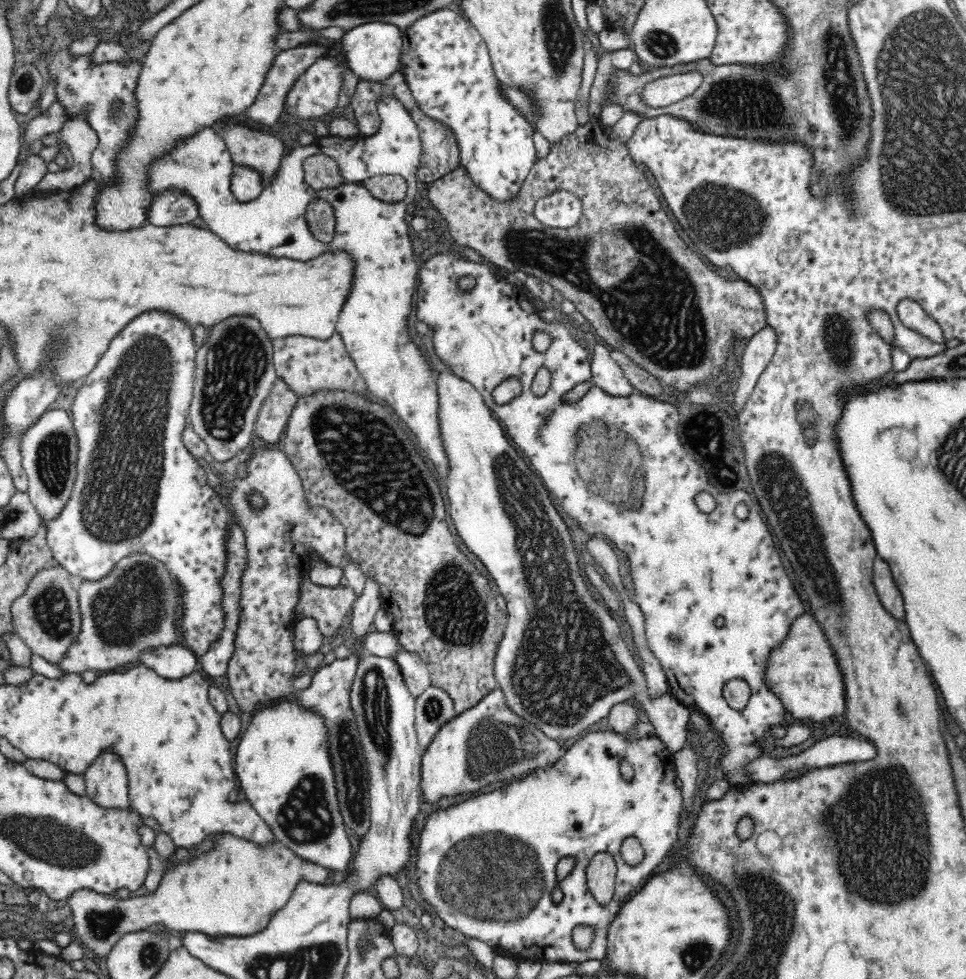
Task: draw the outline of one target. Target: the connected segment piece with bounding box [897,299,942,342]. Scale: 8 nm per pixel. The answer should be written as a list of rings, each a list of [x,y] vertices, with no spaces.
[[[905,299],[897,305],[897,316],[902,324],[932,342],[942,340],[942,329],[922,306],[914,300]]]

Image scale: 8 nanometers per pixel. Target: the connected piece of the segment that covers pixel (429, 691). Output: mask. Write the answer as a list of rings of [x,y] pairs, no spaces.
[[[428,686],[422,694],[415,697],[414,728],[421,748],[425,749],[441,726],[455,717],[454,703],[444,690]]]

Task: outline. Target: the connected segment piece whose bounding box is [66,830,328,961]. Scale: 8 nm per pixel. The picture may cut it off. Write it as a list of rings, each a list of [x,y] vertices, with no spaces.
[[[222,830],[222,832],[218,832],[211,836],[210,846],[208,846],[208,848],[200,847],[199,849],[196,849],[196,847],[194,847],[193,849],[188,849],[182,858],[174,857],[171,861],[165,863],[163,875],[158,887],[154,892],[150,892],[148,896],[136,896],[121,899],[116,895],[100,894],[89,888],[78,888],[78,890],[74,890],[66,900],[68,906],[71,908],[73,920],[75,921],[75,927],[72,932],[73,936],[77,934],[78,938],[80,938],[80,942],[85,944],[84,950],[89,953],[93,951],[96,956],[103,961],[104,957],[110,952],[112,946],[118,942],[118,938],[123,934],[147,930],[150,926],[152,927],[153,924],[164,924],[167,928],[172,928],[177,931],[185,930],[188,932],[199,932],[211,937],[253,937],[255,934],[260,934],[263,930],[269,928],[272,917],[283,906],[286,906],[286,903],[290,900],[290,897],[293,896],[297,886],[300,885],[301,882],[324,883],[326,882],[326,878],[328,878],[328,868],[317,862],[306,860],[306,858],[296,854],[293,850],[290,850],[283,842],[280,842],[280,840],[275,837],[273,837],[270,842],[254,842],[251,837],[244,838],[243,836],[238,836],[237,834]]]

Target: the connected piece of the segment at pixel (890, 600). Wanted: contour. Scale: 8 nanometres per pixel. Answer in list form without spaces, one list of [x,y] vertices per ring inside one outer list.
[[[878,556],[874,563],[873,583],[882,604],[894,617],[904,620],[905,600],[889,562]]]

